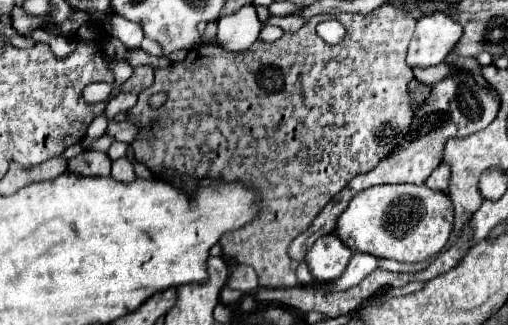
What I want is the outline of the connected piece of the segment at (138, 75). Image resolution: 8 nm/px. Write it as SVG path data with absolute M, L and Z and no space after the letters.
M150 66L134 68L132 76L125 81L118 89L120 92L133 92L139 94L149 88L154 81L154 69Z

